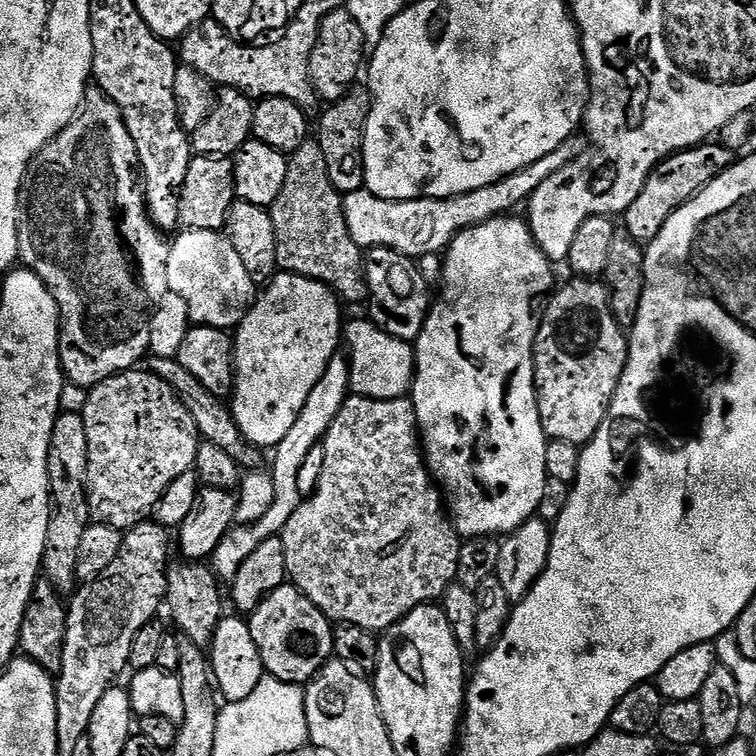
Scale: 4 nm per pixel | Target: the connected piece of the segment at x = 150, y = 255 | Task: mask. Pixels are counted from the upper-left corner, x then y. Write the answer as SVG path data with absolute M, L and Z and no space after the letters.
M92 86L89 87L88 91L84 94L84 102L82 105L82 110L76 113L76 119L70 121L67 126L65 126L56 136L53 143L49 144L35 160L32 161L31 166L28 168L28 175L26 177L26 227L23 229L20 238L20 254L19 259L22 261L23 267L29 268L34 274L38 274L38 278L42 278L42 282L46 282L46 286L52 294L54 294L54 300L58 302L58 310L60 311L60 365L64 367L64 374L67 383L77 384L86 389L93 389L97 384L101 384L103 380L108 380L112 376L118 376L122 372L127 372L129 370L135 369L136 364L140 359L147 357L150 352L150 326L152 325L152 314L156 307L162 302L162 298L167 296L170 289L168 283L170 282L170 244L166 239L164 241L165 233L161 229L156 227L156 223L152 221L151 216L148 215L148 203L144 197L144 182L142 179L142 173L140 171L140 159L138 158L138 150L134 146L134 138L130 138L130 130L126 130L124 125L124 120L120 116L120 111L116 103L112 101L102 91L101 88Z

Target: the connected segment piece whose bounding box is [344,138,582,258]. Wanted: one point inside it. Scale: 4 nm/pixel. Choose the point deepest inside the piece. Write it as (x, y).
(427, 226)

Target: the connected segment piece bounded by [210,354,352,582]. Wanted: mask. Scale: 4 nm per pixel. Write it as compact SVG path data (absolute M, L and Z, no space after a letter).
M340 354L333 356L322 378L318 378L314 390L310 390L310 398L306 398L306 406L302 406L302 414L298 414L294 426L290 426L290 434L286 434L286 438L282 438L282 442L274 449L276 457L270 465L275 492L274 506L270 506L269 512L258 522L231 528L222 538L222 542L218 542L214 554L210 557L210 567L221 581L232 581L238 574L242 562L246 562L246 558L250 558L250 554L254 554L254 550L258 550L262 542L279 537L286 522L290 522L290 514L298 510L302 499L298 490L298 474L302 471L302 462L306 462L306 454L310 454L310 450L318 447L334 420L338 418L338 412L342 410L349 398L351 386L347 359Z

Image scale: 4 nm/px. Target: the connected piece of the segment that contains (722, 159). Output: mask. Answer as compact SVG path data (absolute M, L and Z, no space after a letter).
M705 142L688 148L685 152L676 152L667 156L649 175L646 186L634 198L628 211L623 213L622 226L642 246L652 243L666 222L670 214L674 214L687 200L693 200L705 186L714 182L718 174L722 174L731 164L736 163L737 153L729 150L725 144L719 142Z

